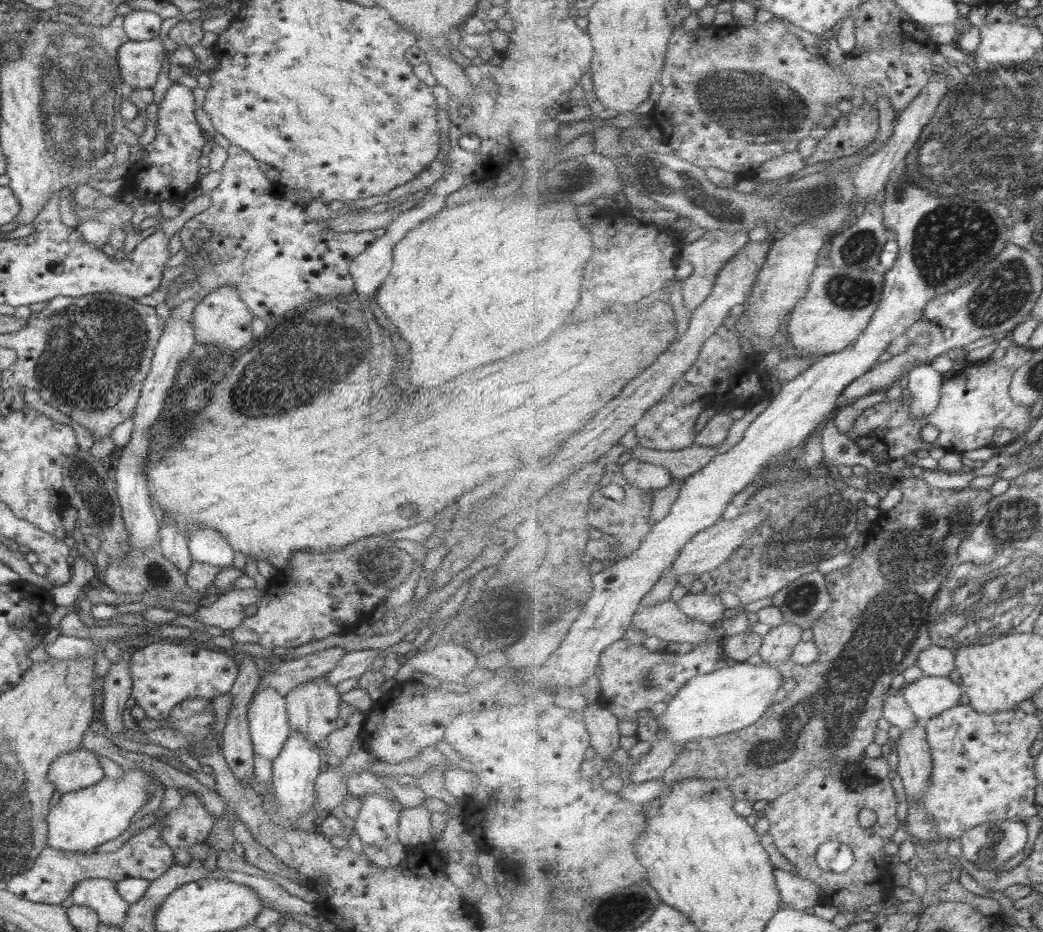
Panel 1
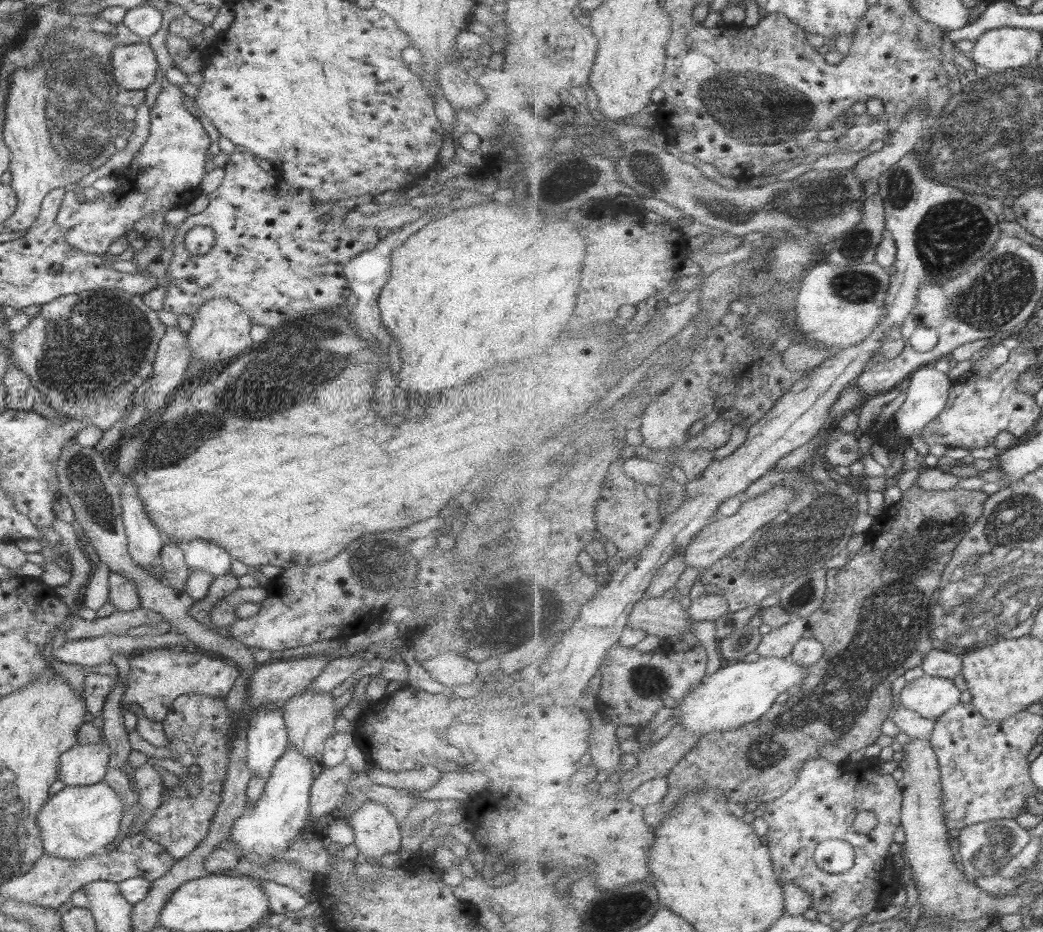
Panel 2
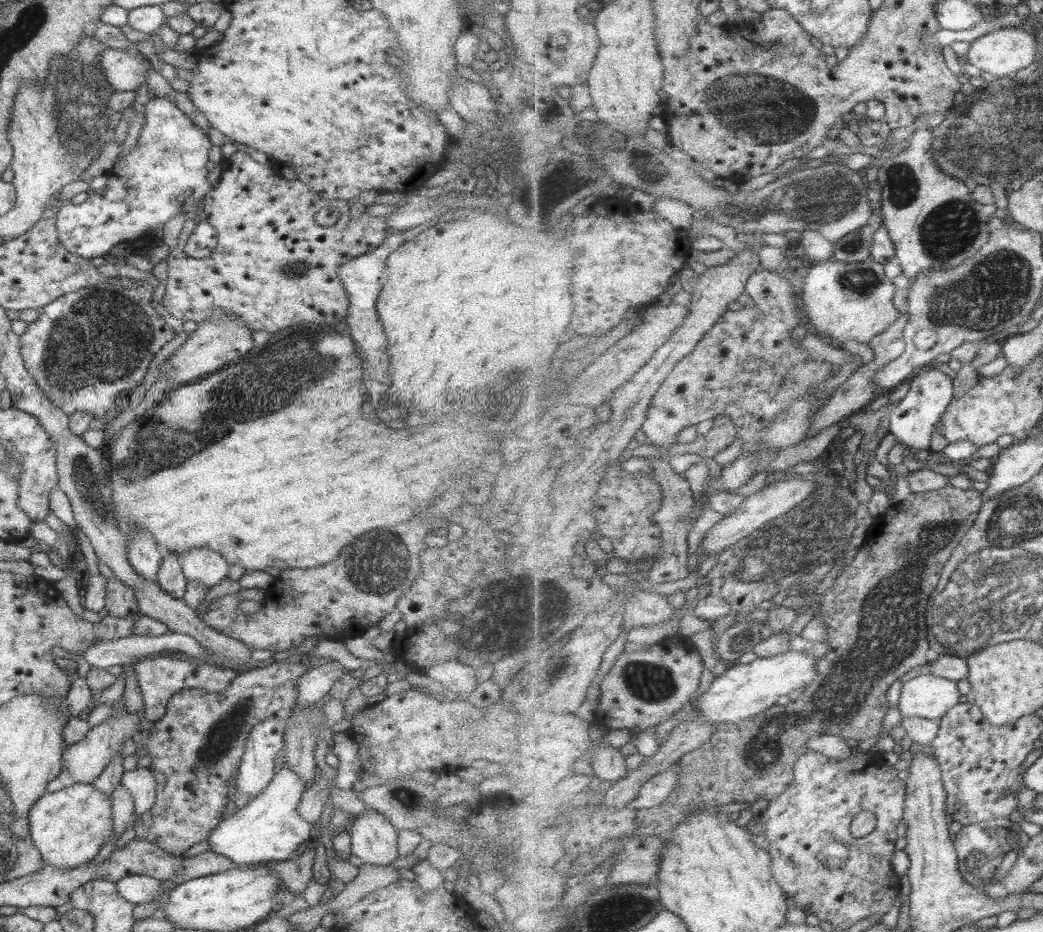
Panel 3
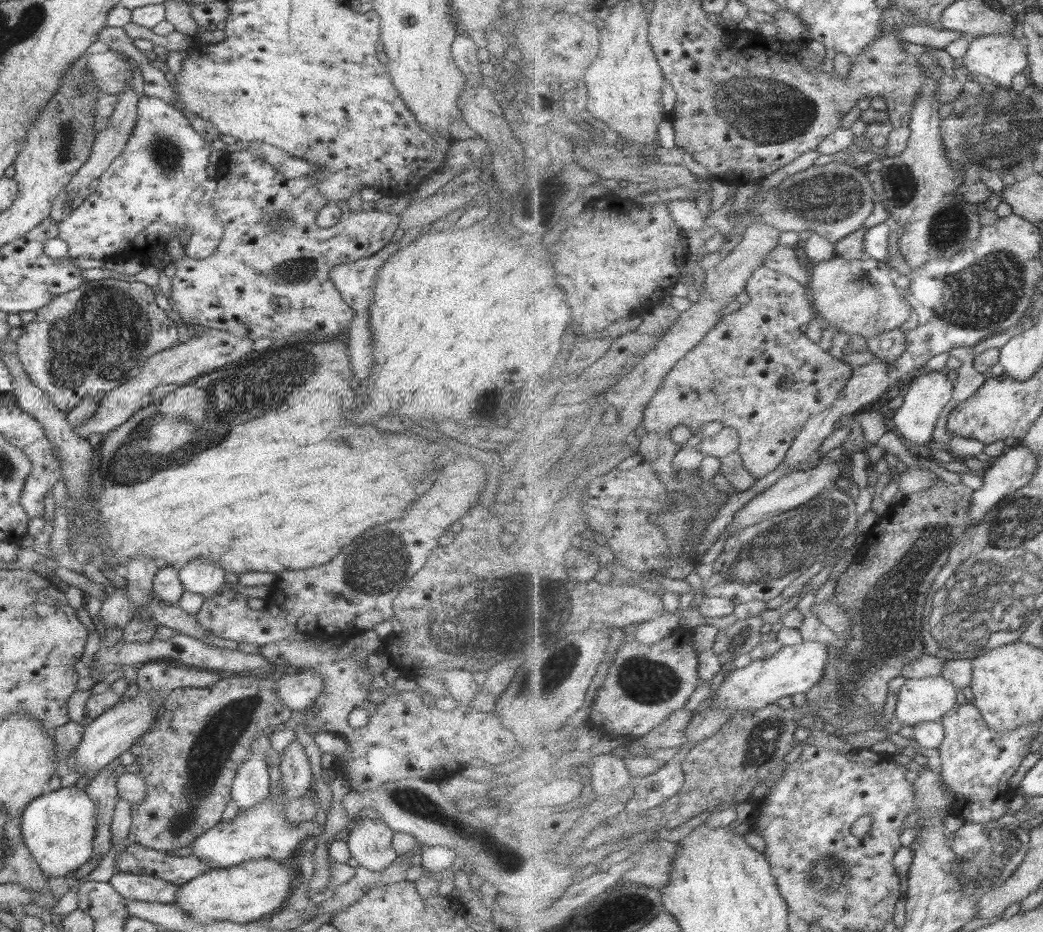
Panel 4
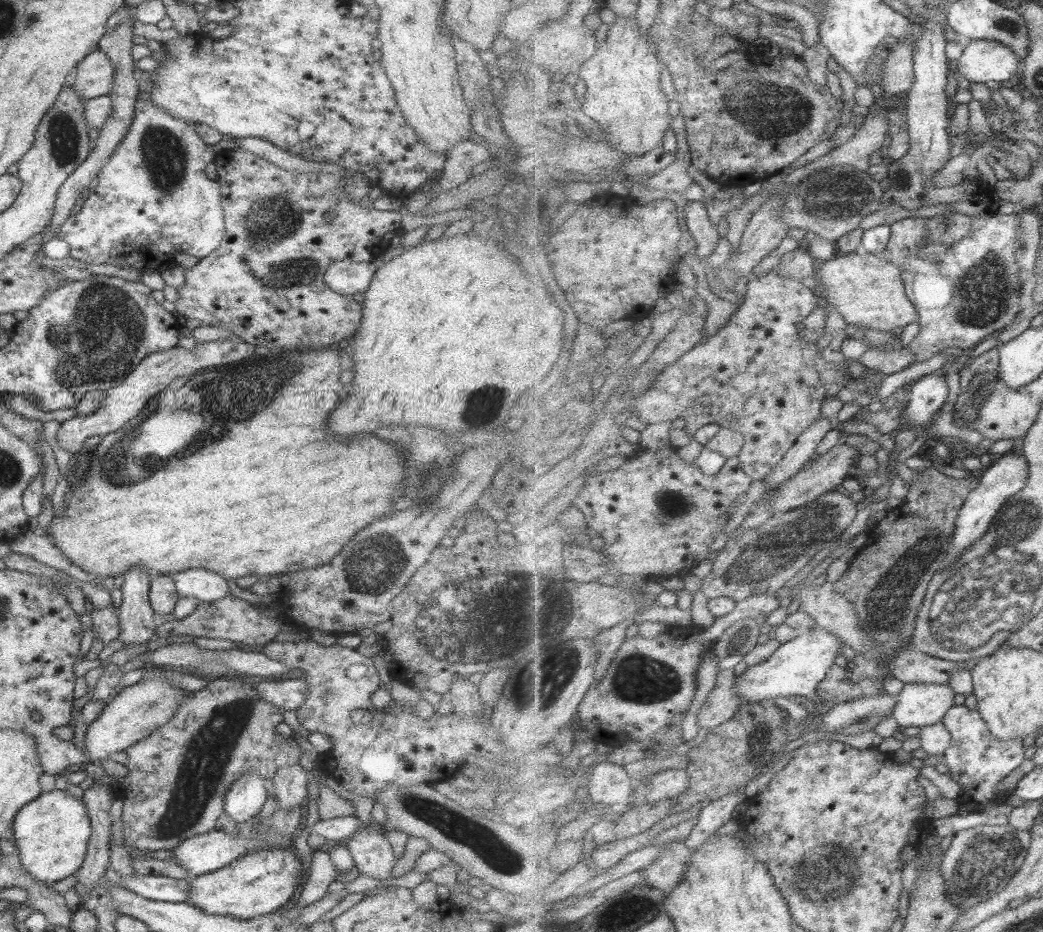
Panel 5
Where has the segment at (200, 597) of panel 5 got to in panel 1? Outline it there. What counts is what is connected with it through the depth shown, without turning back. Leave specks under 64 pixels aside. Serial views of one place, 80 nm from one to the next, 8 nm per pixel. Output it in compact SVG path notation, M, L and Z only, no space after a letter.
M199 527L192 530L188 534L188 549L192 562L207 563L220 570L232 564L234 550L228 545L227 539L214 528Z

